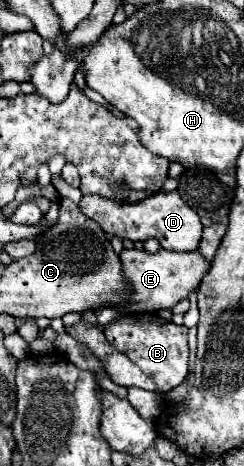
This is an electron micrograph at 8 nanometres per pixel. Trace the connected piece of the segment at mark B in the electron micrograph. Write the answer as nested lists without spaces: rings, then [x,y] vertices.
[[[132,313],[108,323],[104,335],[110,345],[128,355],[148,377],[154,379],[160,393],[168,393],[184,381],[188,373],[188,329],[184,325],[176,325],[154,313]]]

